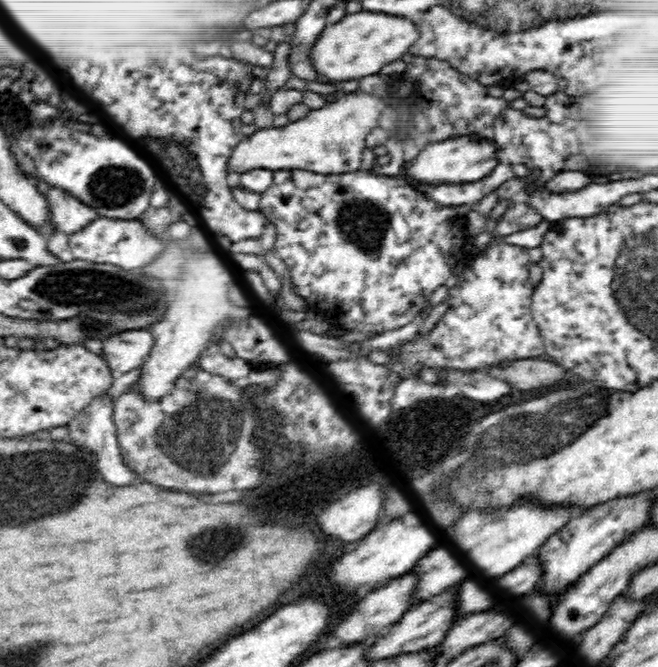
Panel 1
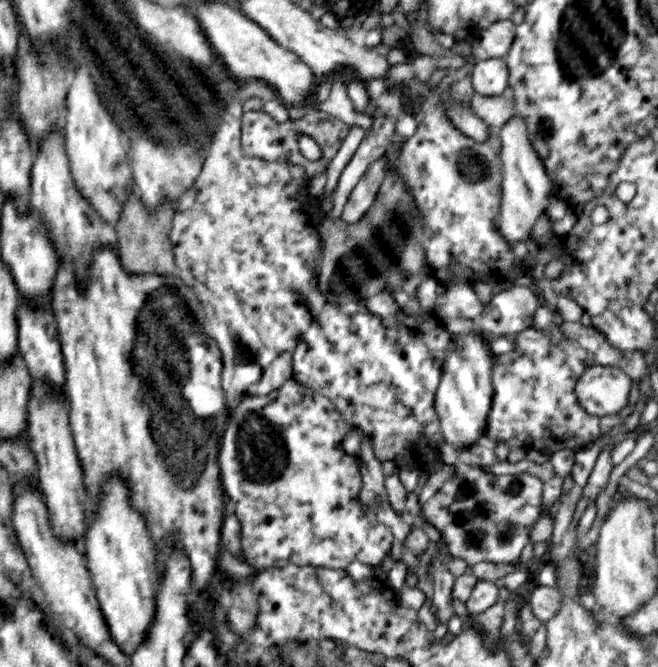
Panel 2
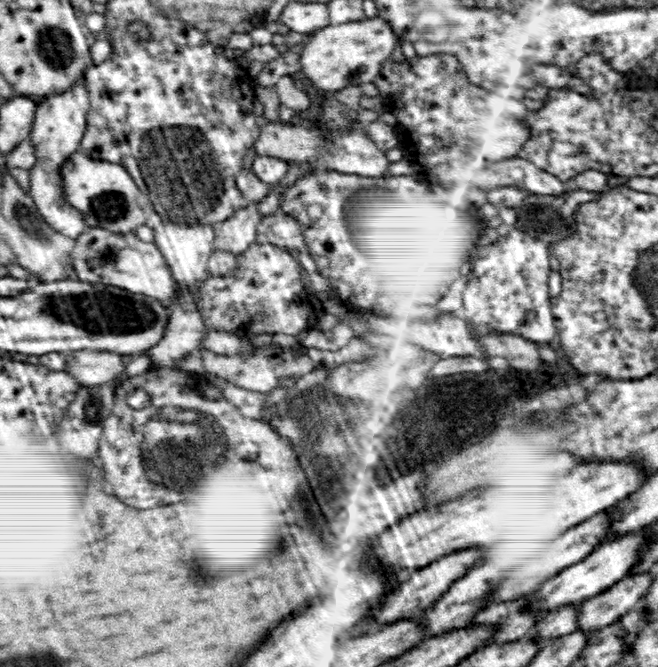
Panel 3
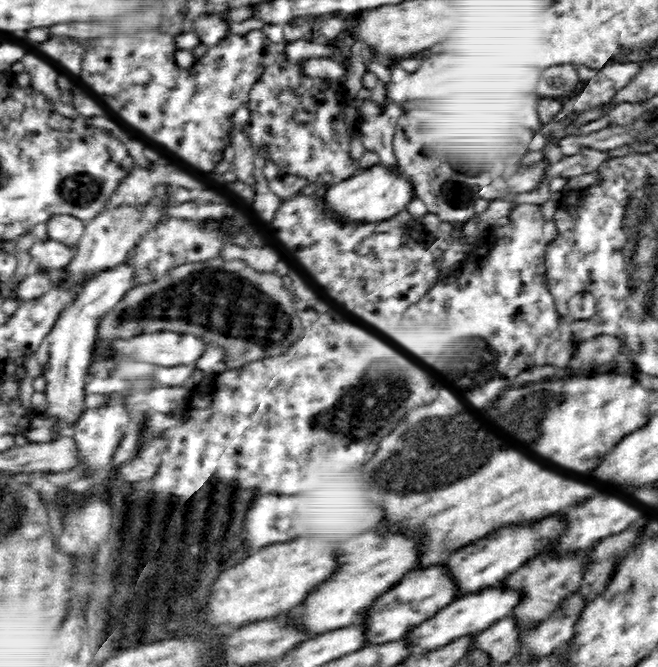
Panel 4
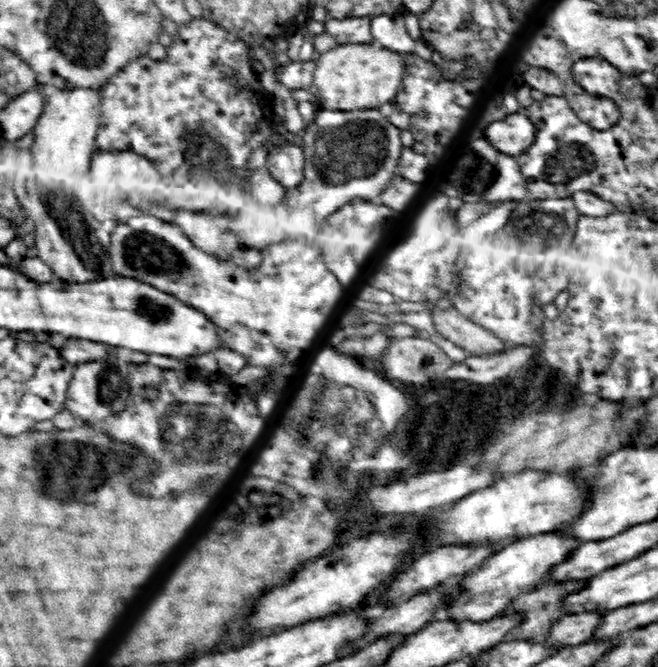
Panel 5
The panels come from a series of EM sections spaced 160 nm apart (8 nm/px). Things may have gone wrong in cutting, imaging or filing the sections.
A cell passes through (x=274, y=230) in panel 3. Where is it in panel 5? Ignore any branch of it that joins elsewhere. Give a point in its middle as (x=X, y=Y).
(x=335, y=255)

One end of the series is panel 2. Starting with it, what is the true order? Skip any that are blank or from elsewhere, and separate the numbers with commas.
2, 4, 1, 3, 5

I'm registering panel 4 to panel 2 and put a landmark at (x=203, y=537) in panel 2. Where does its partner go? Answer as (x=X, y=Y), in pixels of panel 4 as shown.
(x=561, y=399)

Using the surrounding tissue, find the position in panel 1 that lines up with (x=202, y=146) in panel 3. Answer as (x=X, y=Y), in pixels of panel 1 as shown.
(x=189, y=153)

